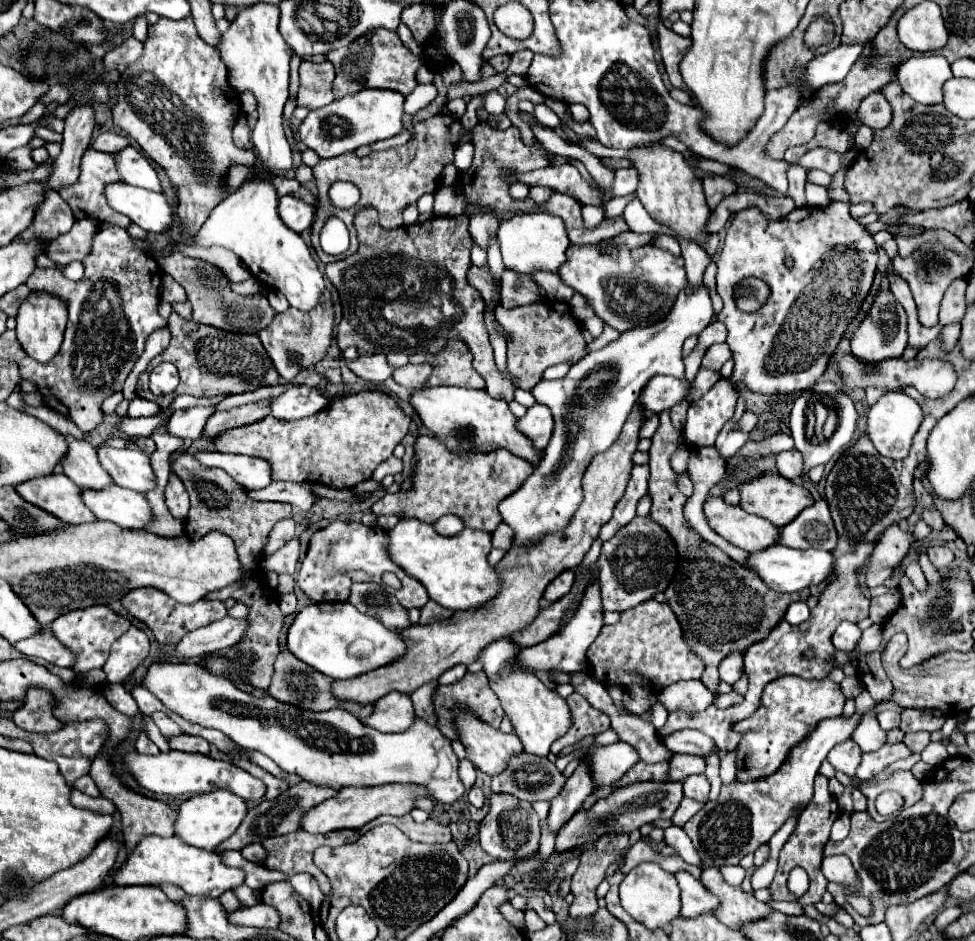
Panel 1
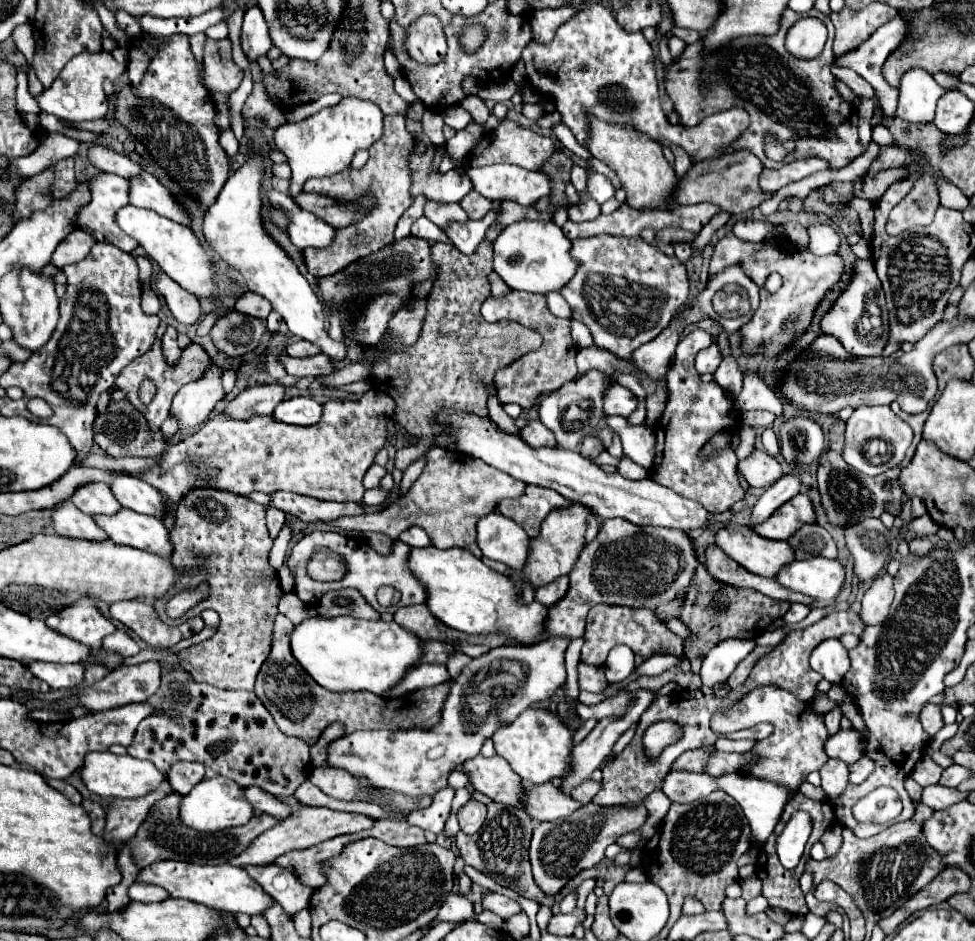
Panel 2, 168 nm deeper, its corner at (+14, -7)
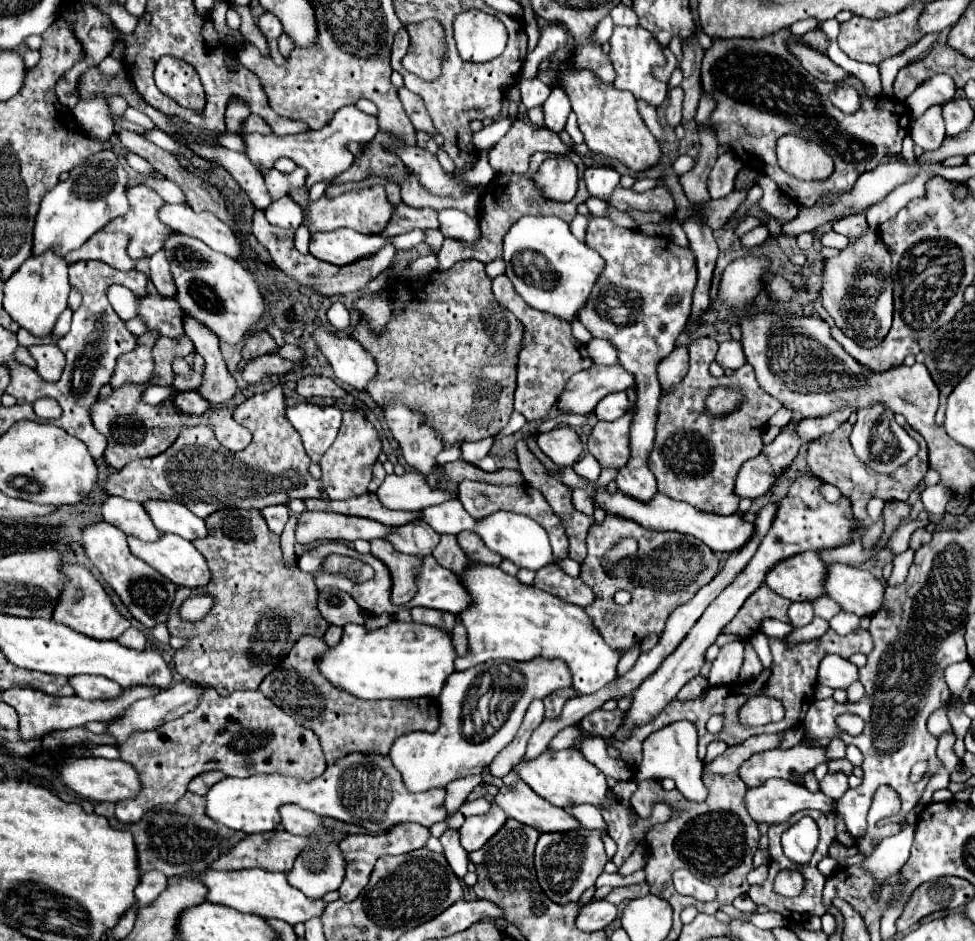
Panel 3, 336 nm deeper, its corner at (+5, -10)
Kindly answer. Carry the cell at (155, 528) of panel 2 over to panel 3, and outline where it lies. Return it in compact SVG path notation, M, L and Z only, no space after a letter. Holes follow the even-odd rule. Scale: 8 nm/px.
M163 534L163 540L155 542L155 544L147 544L143 540L135 540L135 538L129 536L129 548L131 548L131 552L135 556L139 556L143 562L147 562L151 568L155 568L157 572L161 572L165 578L169 578L177 586L203 588L211 580L211 570L207 566L207 560L203 558L203 554L191 542L183 540L181 536Z

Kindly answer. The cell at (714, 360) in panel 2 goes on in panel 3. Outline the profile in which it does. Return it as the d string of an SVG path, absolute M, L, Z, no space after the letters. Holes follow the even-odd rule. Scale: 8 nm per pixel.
M725 340L725 342L721 342L719 344L719 352L717 352L717 358L715 358L725 370L727 368L741 368L745 362L747 362L747 358L745 358L745 354L743 354L743 348L741 348L741 344L737 342L737 340Z

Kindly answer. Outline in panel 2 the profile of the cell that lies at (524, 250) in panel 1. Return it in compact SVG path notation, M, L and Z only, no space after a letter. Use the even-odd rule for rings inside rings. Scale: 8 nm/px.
M518 221L508 225L494 241L494 271L506 285L528 293L560 291L574 277L574 259L568 255L570 241L552 221Z

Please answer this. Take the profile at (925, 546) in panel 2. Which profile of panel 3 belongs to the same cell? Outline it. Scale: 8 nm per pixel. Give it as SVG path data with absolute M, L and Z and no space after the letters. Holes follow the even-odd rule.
M919 528L919 530L915 530L915 532L913 532L909 546L911 546L913 550L917 550L919 546L923 546L923 544L929 544L929 540L931 540L931 532L929 532L927 528Z

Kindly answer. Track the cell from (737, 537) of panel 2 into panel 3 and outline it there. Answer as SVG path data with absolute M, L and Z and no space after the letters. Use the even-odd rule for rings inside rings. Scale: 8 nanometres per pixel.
M803 552L799 556L793 556L791 560L783 560L783 564L777 564L767 574L767 586L771 586L779 596L791 600L791 602L813 602L827 594L825 590L825 576L827 576L827 564L819 558L815 552Z

